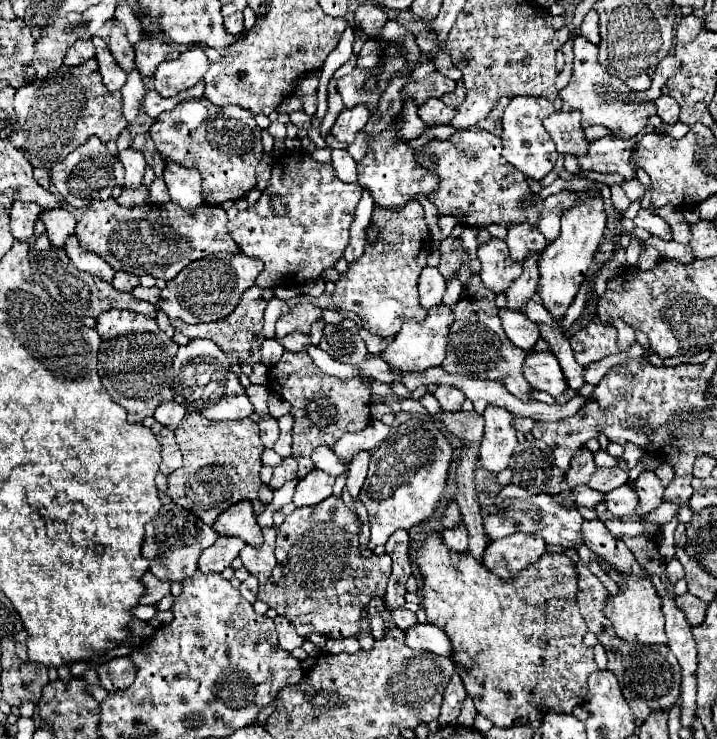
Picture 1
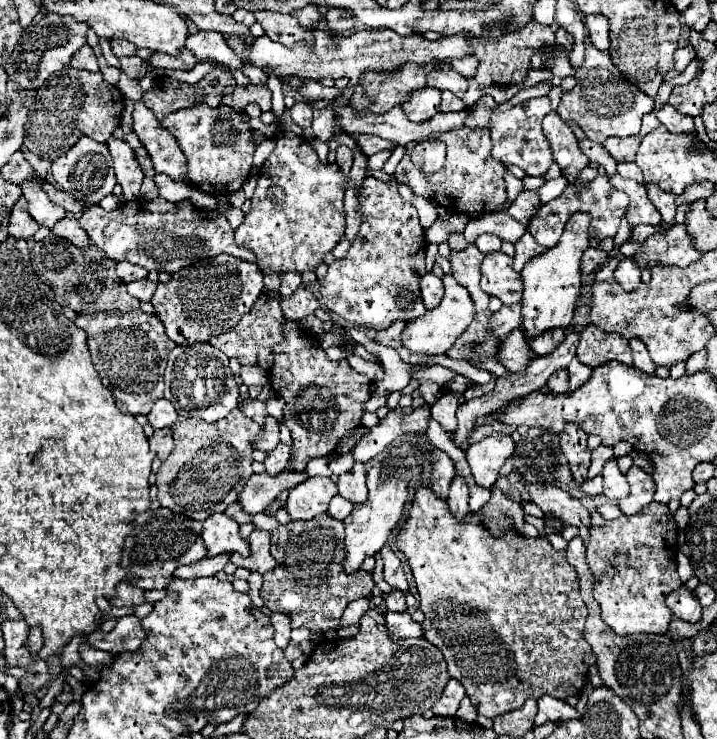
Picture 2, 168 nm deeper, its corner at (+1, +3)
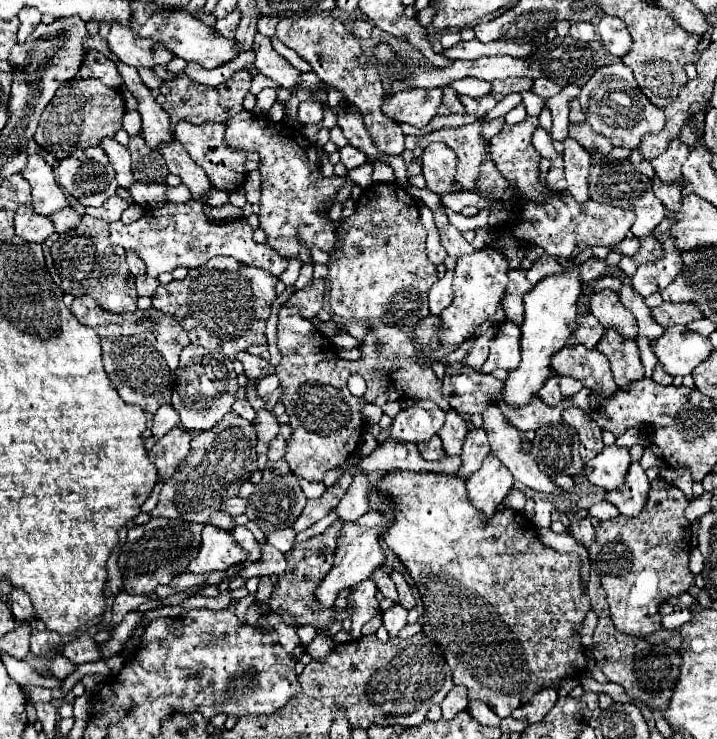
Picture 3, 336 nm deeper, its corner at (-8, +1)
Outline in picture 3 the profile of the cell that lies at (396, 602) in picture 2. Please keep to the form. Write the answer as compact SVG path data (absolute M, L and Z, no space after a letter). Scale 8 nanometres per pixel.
M375 569L375 573L371 575L371 579L375 581L375 585L377 585L377 589L383 593L383 597L393 599L395 603L399 601L399 595L397 595L395 583L393 583L393 579L391 579L383 569Z

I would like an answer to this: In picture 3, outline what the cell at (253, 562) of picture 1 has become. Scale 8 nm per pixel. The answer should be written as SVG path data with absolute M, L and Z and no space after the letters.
M267 543L267 545L261 545L261 559L257 563L251 563L245 569L241 569L239 575L243 579L271 577L271 575L281 575L285 571L285 567L287 567L285 555Z

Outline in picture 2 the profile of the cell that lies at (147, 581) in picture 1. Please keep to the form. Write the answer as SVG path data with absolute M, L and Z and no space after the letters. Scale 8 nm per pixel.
M120 581L118 583L118 595L110 603L118 605L118 607L124 607L124 605L126 607L136 607L136 605L140 605L144 601L146 601L146 591L134 587L130 581Z

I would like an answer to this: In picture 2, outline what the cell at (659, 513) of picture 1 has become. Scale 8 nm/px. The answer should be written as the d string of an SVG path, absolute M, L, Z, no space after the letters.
M604 503L604 505L600 505L598 507L598 513L606 519L606 521L612 521L612 519L618 519L620 515L622 515L622 511L620 511L620 507L616 505L616 503Z

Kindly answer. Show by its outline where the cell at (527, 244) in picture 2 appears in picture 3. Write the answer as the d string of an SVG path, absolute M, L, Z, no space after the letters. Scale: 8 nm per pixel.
M543 255L543 257L539 257L535 263L533 263L533 267L527 271L527 279L533 283L533 285L537 285L541 279L545 279L545 277L549 277L549 275L559 275L559 273L563 273L565 269L551 257L551 255Z

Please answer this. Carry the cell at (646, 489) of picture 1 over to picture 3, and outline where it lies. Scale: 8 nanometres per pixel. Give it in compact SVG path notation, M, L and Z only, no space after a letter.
M633 461L625 475L625 487L605 491L605 501L615 505L621 515L635 517L643 509L643 501L647 501L647 489L651 489L651 483L645 475L645 469Z

